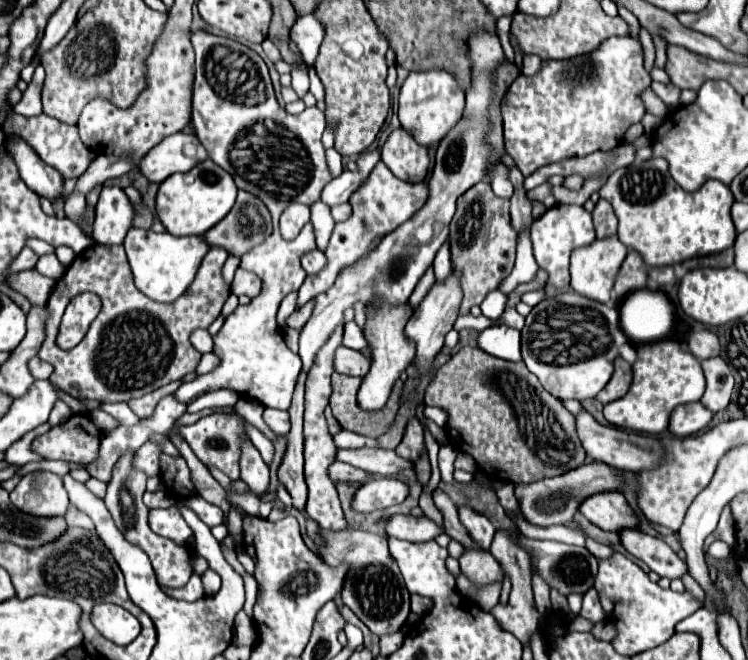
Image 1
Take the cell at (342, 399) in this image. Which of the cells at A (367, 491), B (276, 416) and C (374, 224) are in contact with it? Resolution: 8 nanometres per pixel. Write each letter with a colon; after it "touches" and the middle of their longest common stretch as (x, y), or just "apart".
A: apart
B: apart
C: apart

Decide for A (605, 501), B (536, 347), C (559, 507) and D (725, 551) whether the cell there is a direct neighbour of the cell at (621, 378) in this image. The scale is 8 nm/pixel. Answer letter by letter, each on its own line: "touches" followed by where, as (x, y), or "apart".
A: apart
B: touches (610, 377)
C: apart
D: apart

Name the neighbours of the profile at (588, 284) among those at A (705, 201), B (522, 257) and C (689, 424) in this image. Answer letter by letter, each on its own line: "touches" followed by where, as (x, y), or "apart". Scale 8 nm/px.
A: touches (621, 242)
B: apart
C: apart

